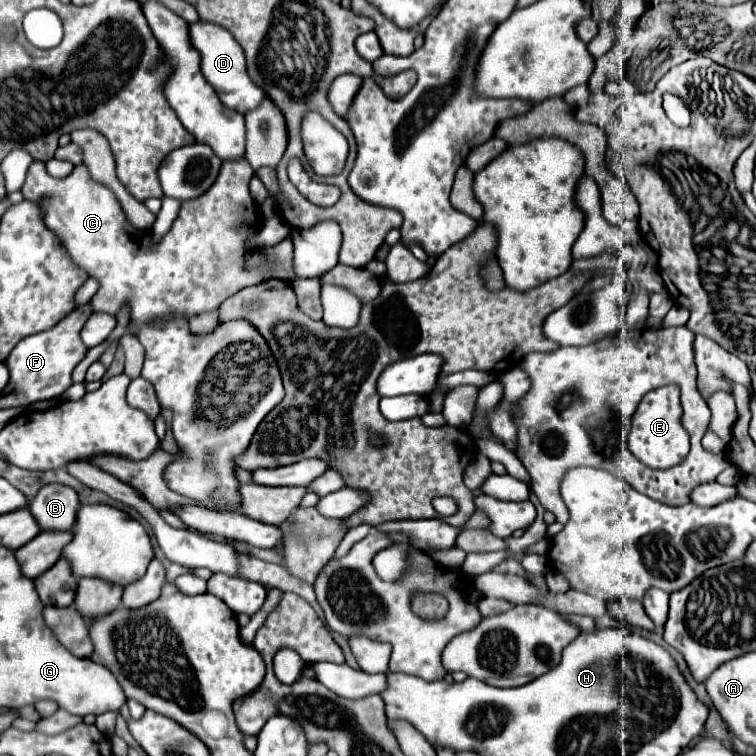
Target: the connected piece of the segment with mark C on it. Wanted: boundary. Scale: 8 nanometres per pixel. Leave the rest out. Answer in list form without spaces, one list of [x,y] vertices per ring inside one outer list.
[[[246,160],[224,162],[218,178],[210,186],[210,190],[206,190],[198,198],[182,202],[178,218],[174,220],[170,232],[154,248],[143,248],[143,240],[141,241],[143,230],[134,228],[128,222],[124,211],[120,210],[120,204],[116,204],[114,194],[108,188],[92,182],[82,164],[78,164],[70,176],[58,180],[46,172],[44,162],[32,162],[32,166],[28,168],[28,174],[26,174],[26,182],[22,186],[22,194],[26,200],[30,200],[42,208],[44,224],[60,238],[60,242],[64,244],[72,262],[80,270],[84,270],[90,278],[98,280],[100,288],[90,300],[92,310],[116,314],[124,302],[130,304],[130,320],[132,320],[130,332],[136,334],[136,330],[142,324],[146,324],[148,320],[154,320],[154,318],[164,320],[174,314],[182,314],[182,316],[190,318],[192,314],[214,310],[216,306],[220,306],[226,298],[230,298],[238,290],[252,286],[252,284],[260,284],[260,280],[266,280],[266,278],[288,280],[286,272],[292,266],[292,240],[284,240],[272,248],[264,248],[268,252],[268,258],[274,264],[278,264],[276,272],[264,274],[264,272],[256,272],[256,270],[250,270],[250,272],[244,270],[244,256],[246,256],[244,240],[248,238],[250,232],[256,232],[262,224],[258,206],[254,204],[254,200],[250,198],[250,192],[248,192],[248,182],[252,176],[254,176],[254,170],[248,166]]]

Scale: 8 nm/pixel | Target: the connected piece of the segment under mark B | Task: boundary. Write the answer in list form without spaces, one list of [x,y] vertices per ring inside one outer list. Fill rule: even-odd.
[[[48,484],[40,488],[28,510],[42,532],[70,530],[72,522],[76,520],[78,494],[70,486]]]

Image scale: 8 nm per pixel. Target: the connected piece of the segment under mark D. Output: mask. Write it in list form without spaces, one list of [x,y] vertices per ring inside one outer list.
[[[196,22],[190,24],[190,40],[192,46],[202,56],[202,74],[216,90],[220,102],[240,114],[246,114],[250,110],[256,110],[264,102],[264,90],[260,90],[246,74],[246,60],[240,44],[232,38],[232,34],[216,24],[208,22]]]

